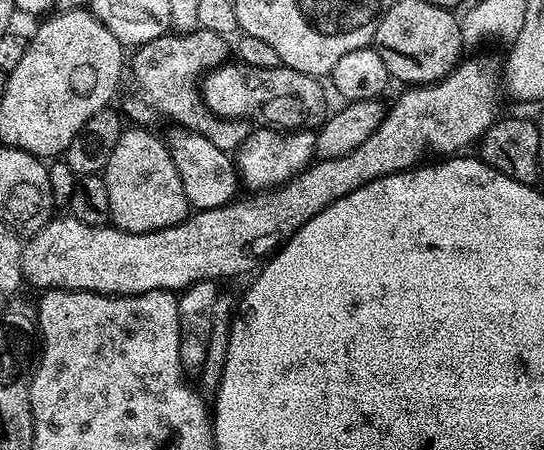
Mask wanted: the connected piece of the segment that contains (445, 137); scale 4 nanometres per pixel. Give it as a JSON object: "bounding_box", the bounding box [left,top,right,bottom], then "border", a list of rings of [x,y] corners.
{"bounding_box":[23,59,502,296],"border":[[[461,59],[448,75],[437,80],[435,84],[421,84],[404,90],[397,98],[396,105],[385,111],[384,120],[378,126],[378,130],[374,130],[374,134],[370,134],[370,138],[366,138],[362,146],[350,150],[350,154],[342,154],[342,158],[329,160],[317,159],[293,180],[253,195],[256,197],[249,204],[231,202],[221,208],[197,211],[189,215],[184,223],[175,224],[173,228],[159,228],[157,232],[123,232],[115,226],[99,228],[84,224],[75,218],[53,218],[43,230],[23,245],[23,279],[27,283],[29,280],[34,287],[40,288],[39,290],[73,288],[79,292],[139,296],[141,292],[183,290],[199,280],[219,281],[220,276],[236,276],[239,272],[248,271],[251,273],[261,261],[271,257],[277,249],[287,244],[288,239],[302,225],[310,222],[310,218],[326,210],[326,206],[338,202],[338,198],[346,198],[346,194],[380,180],[383,176],[407,172],[408,169],[427,161],[431,157],[428,156],[431,152],[436,158],[451,158],[468,150],[472,143],[473,147],[483,140],[484,135],[492,129],[492,125],[498,119],[496,99],[500,96],[500,84],[502,88],[501,73],[500,76],[496,73],[496,68],[490,61]]]}

